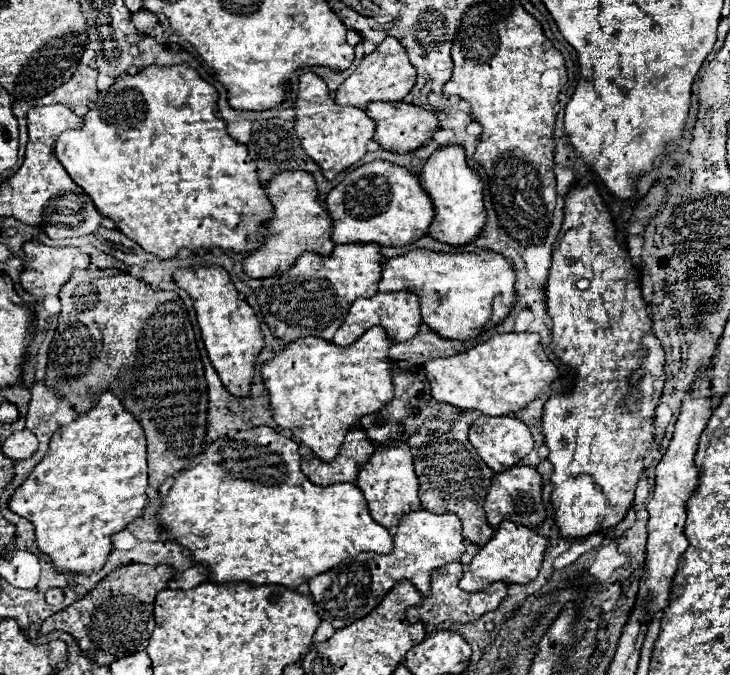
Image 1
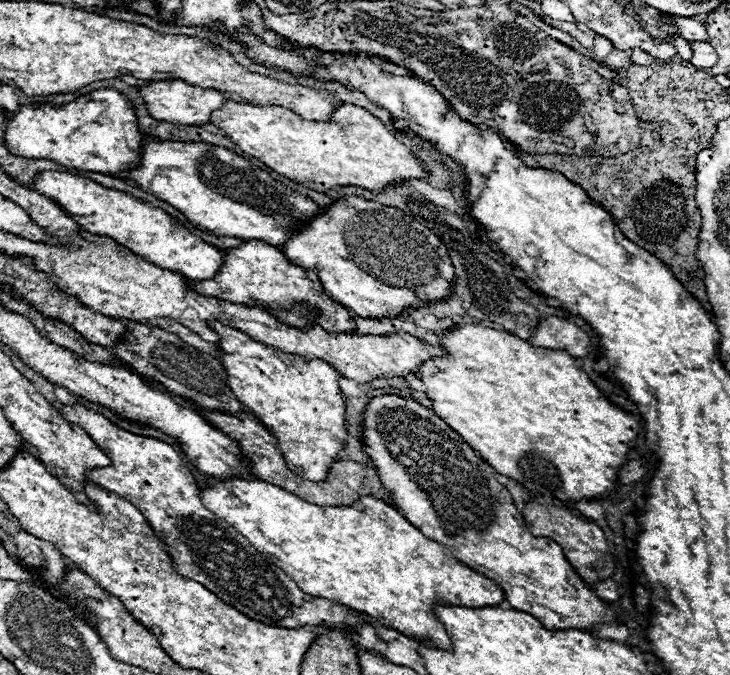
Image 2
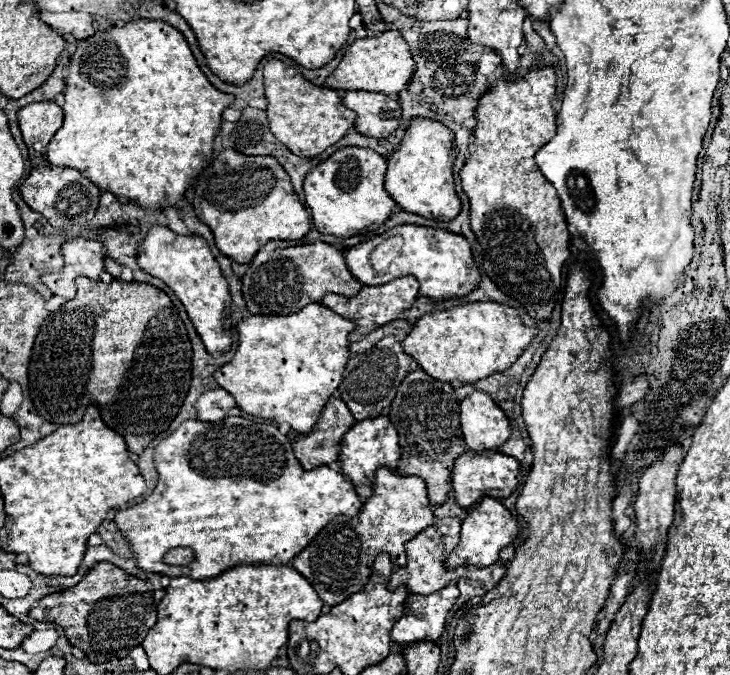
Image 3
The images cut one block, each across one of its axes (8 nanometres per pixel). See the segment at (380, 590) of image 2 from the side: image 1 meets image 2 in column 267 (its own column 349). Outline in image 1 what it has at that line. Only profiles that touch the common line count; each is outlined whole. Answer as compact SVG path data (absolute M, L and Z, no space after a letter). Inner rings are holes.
M256 426L234 436L220 436L204 450L198 466L178 472L164 504L154 514L154 526L168 540L188 548L194 560L208 568L208 580L216 584L282 584L298 588L312 576L326 572L358 552L392 552L392 536L368 512L360 488L352 482L332 486L312 484L300 470L298 442L278 434L270 426Z

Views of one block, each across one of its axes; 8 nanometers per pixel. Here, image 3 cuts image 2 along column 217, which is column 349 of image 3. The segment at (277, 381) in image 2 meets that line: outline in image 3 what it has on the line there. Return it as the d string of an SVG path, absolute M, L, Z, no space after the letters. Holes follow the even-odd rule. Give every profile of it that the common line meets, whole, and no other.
M312 302L304 306L296 314L288 316L264 316L264 314L254 314L250 318L244 318L236 324L238 330L238 348L232 358L232 362L224 364L214 372L216 382L234 396L238 408L246 414L260 416L260 418L270 418L278 424L288 422L296 432L308 434L316 420L320 410L324 408L326 400L334 394L342 380L344 366L348 362L348 334L354 330L350 320L344 320L330 308L324 308L320 302Z

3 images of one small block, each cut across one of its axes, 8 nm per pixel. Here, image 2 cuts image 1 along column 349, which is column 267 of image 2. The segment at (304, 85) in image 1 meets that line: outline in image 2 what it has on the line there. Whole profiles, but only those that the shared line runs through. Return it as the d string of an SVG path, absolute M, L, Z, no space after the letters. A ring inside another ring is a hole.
M228 98L222 108L212 112L210 124L224 132L226 138L238 144L248 156L318 192L348 184L380 190L390 184L400 184L406 178L426 176L420 160L400 144L376 116L348 102L340 104L328 122L318 122L304 120L288 108L254 106Z

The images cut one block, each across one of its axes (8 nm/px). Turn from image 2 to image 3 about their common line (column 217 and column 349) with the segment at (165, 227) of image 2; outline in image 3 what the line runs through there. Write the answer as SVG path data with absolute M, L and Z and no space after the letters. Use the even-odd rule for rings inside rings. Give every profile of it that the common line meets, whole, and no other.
M418 224L394 226L384 234L348 248L344 258L350 274L364 286L386 284L398 276L414 276L420 282L420 296L428 298L464 296L472 292L480 282L480 272L464 236Z

